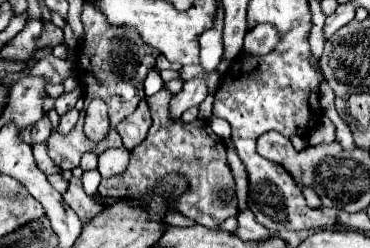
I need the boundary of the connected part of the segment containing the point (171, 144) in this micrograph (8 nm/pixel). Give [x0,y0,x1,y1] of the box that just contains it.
[98,90,238,230]

